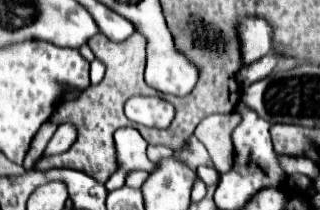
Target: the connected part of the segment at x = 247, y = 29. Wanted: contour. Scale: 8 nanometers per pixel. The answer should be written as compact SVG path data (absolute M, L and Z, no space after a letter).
M259 17L241 21L239 37L241 37L241 55L245 65L259 61L271 51L271 35L273 35L273 29L269 27L267 21Z

